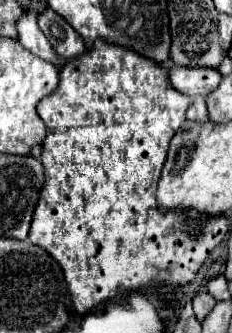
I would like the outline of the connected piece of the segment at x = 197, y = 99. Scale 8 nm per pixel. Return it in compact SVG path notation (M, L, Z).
M193 96L191 106L187 110L187 120L197 120L197 122L205 122L207 120L207 106L205 106L205 98L203 96Z

